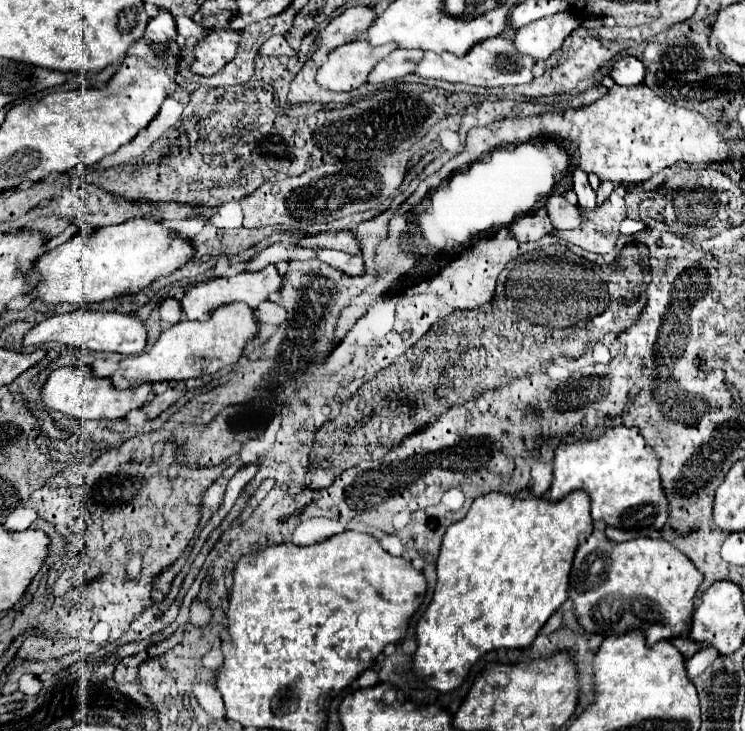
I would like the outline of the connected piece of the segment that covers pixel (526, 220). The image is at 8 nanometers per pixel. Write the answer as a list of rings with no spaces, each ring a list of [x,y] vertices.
[[[542,206],[536,212],[524,214],[524,216],[520,216],[520,220],[514,220],[510,224],[510,230],[514,232],[516,240],[520,240],[520,242],[534,242],[534,240],[540,240],[542,236],[550,234],[554,228],[552,228],[552,222],[548,220],[546,208]]]

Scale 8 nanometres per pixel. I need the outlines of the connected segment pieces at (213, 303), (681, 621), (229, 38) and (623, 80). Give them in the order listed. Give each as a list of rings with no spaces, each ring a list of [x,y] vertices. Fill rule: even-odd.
[[[268,266],[260,272],[242,272],[234,278],[212,278],[208,282],[200,282],[194,288],[190,288],[186,292],[186,296],[182,298],[182,312],[188,320],[208,320],[210,314],[224,304],[230,302],[246,302],[250,308],[258,308],[260,302],[268,300],[270,292],[278,292],[282,288],[282,278],[278,276],[276,266]]]
[[[594,522],[594,532],[578,546],[570,570],[568,598],[574,602],[574,614],[580,626],[590,634],[620,636],[626,630],[642,630],[646,634],[648,646],[654,646],[660,640],[670,640],[684,636],[692,628],[692,600],[698,586],[702,584],[702,574],[690,560],[670,546],[662,538],[636,538],[624,544],[612,544],[604,536],[604,522]]]
[[[228,14],[204,20],[208,36],[196,46],[196,60],[192,64],[192,72],[210,76],[234,58],[240,34],[230,30],[228,24],[230,24]]]
[[[624,56],[622,60],[618,60],[612,66],[610,76],[620,86],[636,86],[636,84],[642,84],[644,82],[644,64],[636,56]]]

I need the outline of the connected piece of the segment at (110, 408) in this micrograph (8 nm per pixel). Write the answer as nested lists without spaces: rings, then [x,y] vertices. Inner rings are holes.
[[[58,368],[54,370],[46,384],[42,386],[42,402],[58,410],[70,418],[80,418],[80,420],[120,420],[124,418],[130,410],[140,408],[148,394],[152,392],[152,384],[144,384],[140,388],[128,388],[116,390],[108,378],[94,378],[90,368]]]

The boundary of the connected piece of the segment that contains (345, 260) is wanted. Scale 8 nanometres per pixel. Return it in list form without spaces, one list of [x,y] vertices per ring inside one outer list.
[[[318,250],[316,258],[330,264],[332,268],[336,268],[344,274],[350,274],[350,276],[356,276],[356,274],[364,272],[362,256],[350,256],[346,252],[338,252],[338,250]]]

